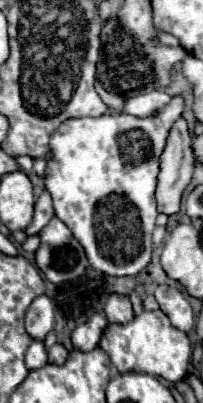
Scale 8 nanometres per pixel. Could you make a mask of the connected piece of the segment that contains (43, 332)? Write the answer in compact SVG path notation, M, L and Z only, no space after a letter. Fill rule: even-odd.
M37 296L31 306L25 312L25 330L27 334L37 340L43 342L45 336L53 330L55 326L55 316L53 316L53 304L49 296Z

